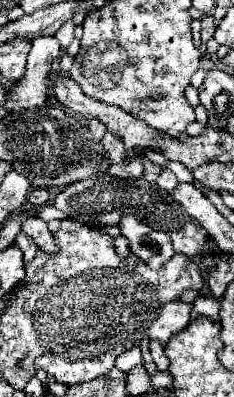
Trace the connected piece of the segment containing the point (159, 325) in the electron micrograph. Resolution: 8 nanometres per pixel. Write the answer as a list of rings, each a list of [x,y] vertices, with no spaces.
[[[179,300],[165,304],[159,318],[149,326],[147,338],[159,340],[165,346],[171,340],[171,336],[181,332],[189,324],[191,308],[193,308],[193,304],[185,304],[185,302],[179,302]]]

